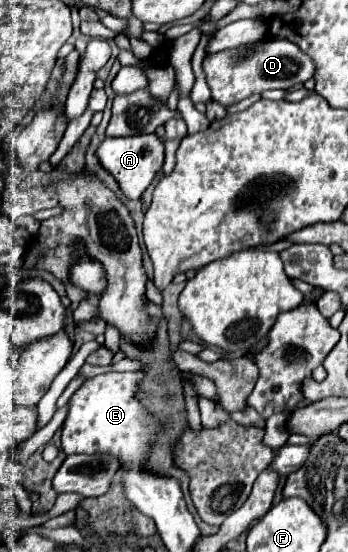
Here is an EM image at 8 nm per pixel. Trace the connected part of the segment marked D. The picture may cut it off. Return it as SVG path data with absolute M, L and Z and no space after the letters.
M268 38L250 46L238 46L206 54L202 70L208 78L212 100L228 108L252 94L262 94L274 88L292 88L298 82L306 82L314 74L314 64L294 42Z

